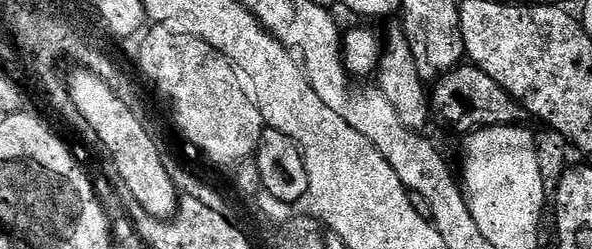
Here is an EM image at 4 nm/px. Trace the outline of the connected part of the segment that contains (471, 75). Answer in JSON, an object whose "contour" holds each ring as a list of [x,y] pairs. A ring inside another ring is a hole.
{"contour":[[[459,65],[441,76],[429,92],[428,104],[434,119],[436,117],[450,127],[459,127],[462,133],[484,127],[509,127],[517,124],[520,116],[520,108],[513,97],[496,81],[492,81],[488,73],[473,65]]]}

